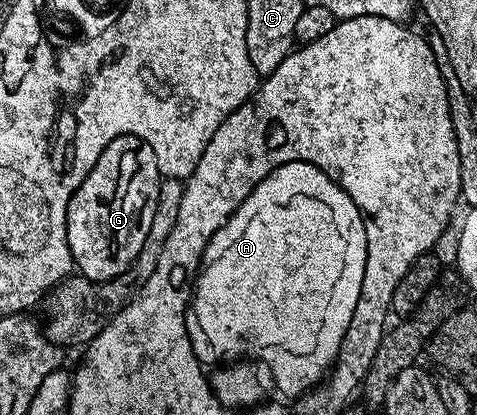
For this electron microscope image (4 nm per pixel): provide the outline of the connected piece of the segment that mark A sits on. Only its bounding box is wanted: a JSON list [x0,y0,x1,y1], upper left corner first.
[187,160,364,398]

